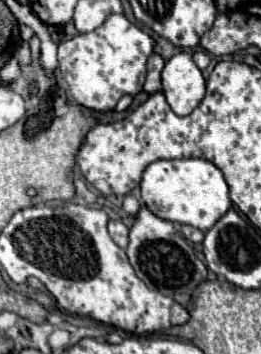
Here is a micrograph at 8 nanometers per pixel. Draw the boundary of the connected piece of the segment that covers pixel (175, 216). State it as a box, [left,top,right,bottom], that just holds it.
[142,158,232,232]

